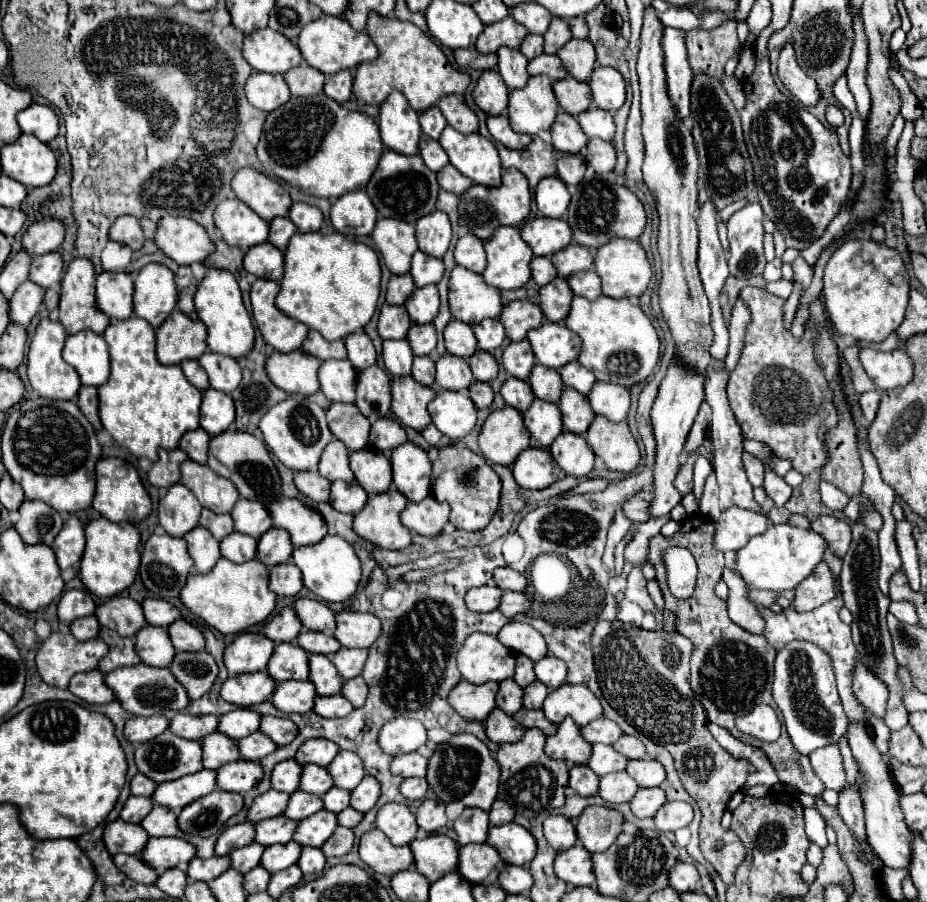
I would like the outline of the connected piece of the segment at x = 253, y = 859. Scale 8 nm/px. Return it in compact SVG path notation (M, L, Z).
M257 842L247 844L243 848L237 848L237 850L233 850L229 854L231 856L231 868L235 868L241 874L247 874L255 866L259 866L263 852L265 852L265 846L263 844L257 844Z

